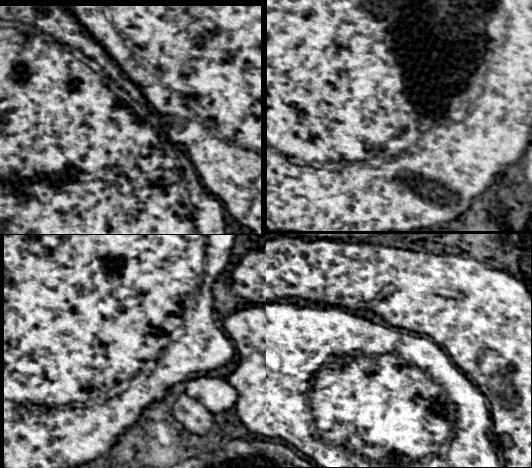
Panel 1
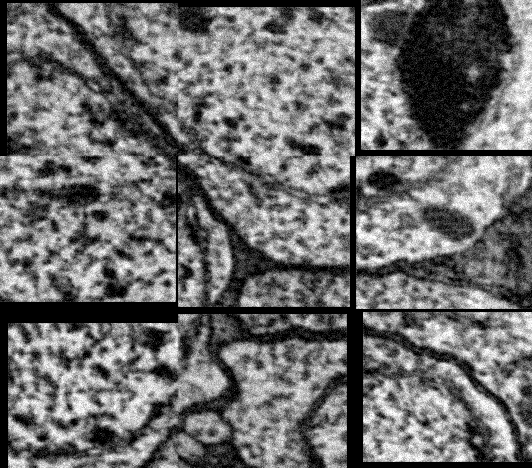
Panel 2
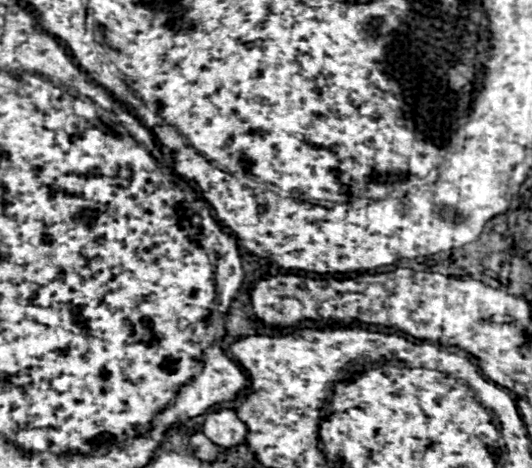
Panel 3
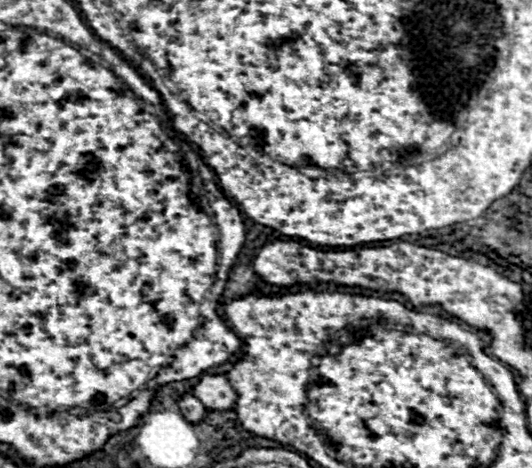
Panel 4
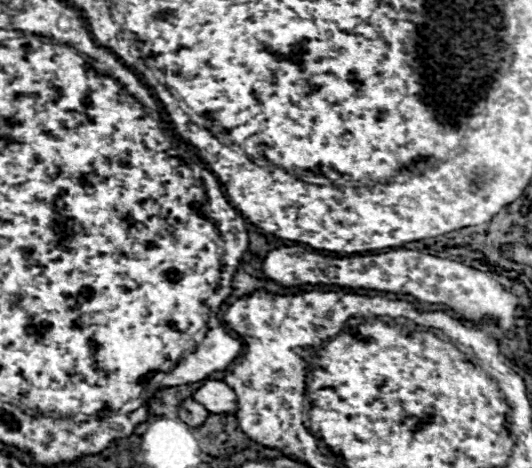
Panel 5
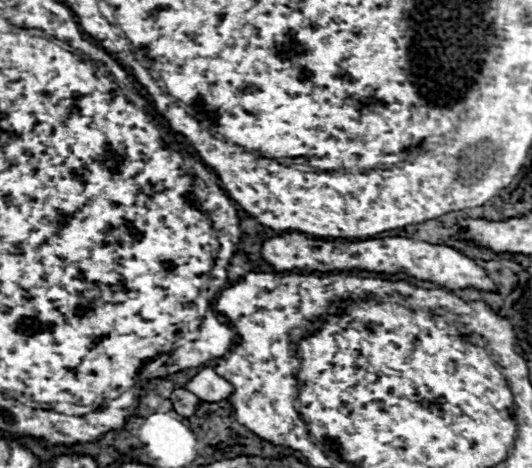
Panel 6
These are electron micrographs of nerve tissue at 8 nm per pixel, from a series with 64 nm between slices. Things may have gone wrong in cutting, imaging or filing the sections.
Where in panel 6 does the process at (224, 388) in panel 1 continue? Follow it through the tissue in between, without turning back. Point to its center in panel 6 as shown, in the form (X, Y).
(206, 384)

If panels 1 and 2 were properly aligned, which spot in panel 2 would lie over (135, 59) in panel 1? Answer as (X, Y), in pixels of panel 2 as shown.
(152, 92)

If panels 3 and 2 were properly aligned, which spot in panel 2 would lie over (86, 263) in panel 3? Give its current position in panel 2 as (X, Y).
(82, 239)

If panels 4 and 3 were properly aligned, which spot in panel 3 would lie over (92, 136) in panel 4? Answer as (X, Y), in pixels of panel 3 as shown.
(86, 174)

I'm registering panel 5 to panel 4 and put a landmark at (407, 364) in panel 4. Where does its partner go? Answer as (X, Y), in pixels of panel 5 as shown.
(412, 371)

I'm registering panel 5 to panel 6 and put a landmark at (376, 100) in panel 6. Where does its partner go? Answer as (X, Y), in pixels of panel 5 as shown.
(385, 113)

